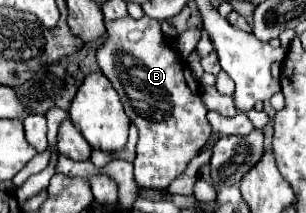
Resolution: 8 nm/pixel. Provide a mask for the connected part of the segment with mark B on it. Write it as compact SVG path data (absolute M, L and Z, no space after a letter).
M149 16L141 20L121 18L105 22L107 34L97 50L97 62L103 74L117 90L125 114L139 130L135 182L141 188L165 190L179 178L187 164L199 154L211 134L207 108L201 102L201 88L197 82L185 78L185 64L173 46L163 44L161 24Z

